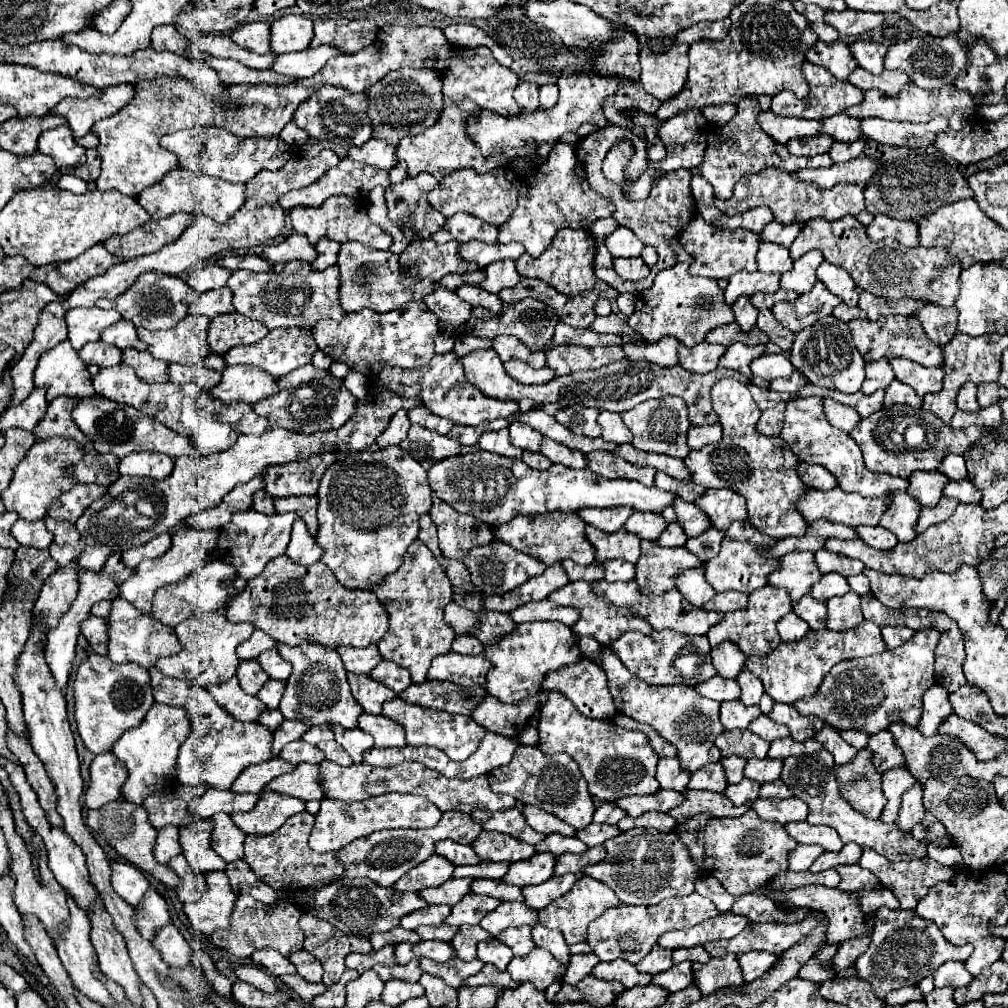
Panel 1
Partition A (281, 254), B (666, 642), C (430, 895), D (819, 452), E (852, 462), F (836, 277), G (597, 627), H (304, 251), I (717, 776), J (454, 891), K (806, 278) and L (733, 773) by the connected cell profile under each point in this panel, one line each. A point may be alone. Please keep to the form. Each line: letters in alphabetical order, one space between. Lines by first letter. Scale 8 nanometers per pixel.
A H
B
C J
D E
F
G
I
K
L

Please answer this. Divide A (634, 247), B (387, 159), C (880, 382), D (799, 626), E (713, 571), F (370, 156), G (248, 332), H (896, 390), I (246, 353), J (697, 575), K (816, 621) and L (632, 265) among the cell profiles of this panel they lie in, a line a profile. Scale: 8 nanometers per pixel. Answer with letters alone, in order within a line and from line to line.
A
B F
C
D
E
G
H
I
J
K
L

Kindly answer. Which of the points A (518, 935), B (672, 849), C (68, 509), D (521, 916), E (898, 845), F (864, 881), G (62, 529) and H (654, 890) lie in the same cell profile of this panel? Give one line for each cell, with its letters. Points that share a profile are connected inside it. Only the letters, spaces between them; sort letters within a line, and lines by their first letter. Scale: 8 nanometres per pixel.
A
B H
C
D
E
F
G

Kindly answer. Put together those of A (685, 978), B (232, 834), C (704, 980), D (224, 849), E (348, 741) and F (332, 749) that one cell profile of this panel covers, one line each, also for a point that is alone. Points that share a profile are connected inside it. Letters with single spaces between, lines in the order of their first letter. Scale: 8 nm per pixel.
A
B D
C
E
F

